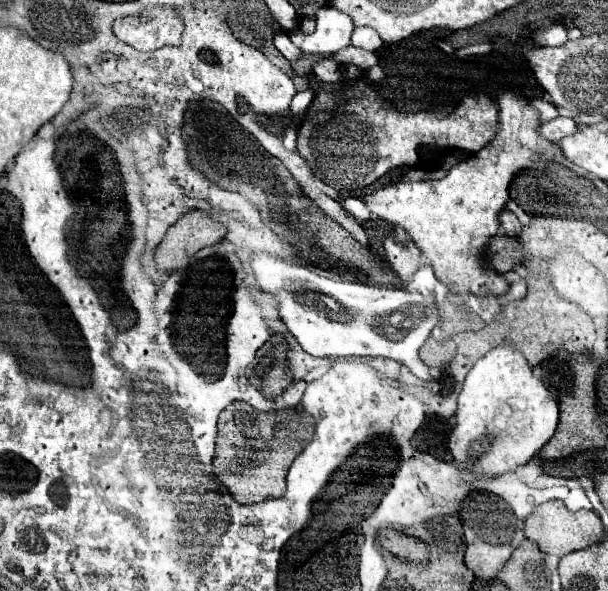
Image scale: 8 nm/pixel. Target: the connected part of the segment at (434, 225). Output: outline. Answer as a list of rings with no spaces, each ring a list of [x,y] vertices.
[[[500,92],[498,104],[500,118],[496,138],[478,154],[452,166],[448,176],[440,180],[396,182],[364,196],[374,220],[382,218],[406,230],[418,248],[428,254],[438,280],[448,286],[454,284],[458,292],[466,294],[484,296],[486,292],[506,292],[508,282],[486,266],[482,252],[490,236],[500,230],[498,216],[508,200],[508,184],[514,174],[522,170],[544,170],[548,160],[564,162],[558,146],[536,134],[540,118],[526,100],[512,92]]]

